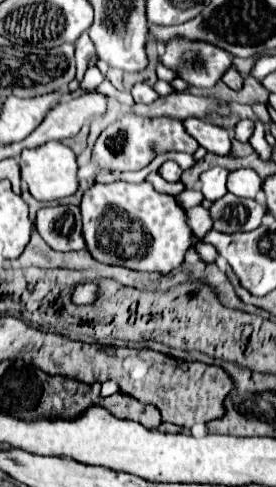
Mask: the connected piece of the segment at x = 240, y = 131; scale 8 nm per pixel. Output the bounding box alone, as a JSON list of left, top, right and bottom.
[233,120,253,142]

